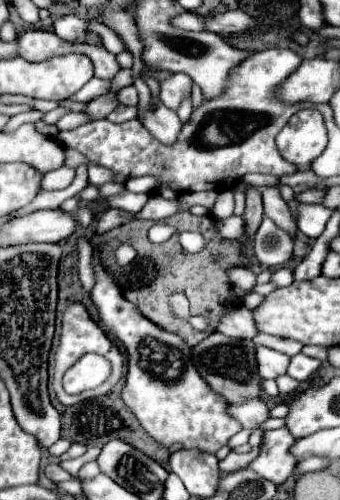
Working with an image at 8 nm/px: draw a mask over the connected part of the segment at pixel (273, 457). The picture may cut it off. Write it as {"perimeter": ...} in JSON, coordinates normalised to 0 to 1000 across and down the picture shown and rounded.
{"perimeter":[[[844,856],[785,860],[774,868],[774,888],[762,912],[726,932],[750,940],[779,960],[797,960],[809,968],[832,968],[856,948],[868,948],[874,916],[850,908],[850,892],[868,884],[868,876],[850,868]]]}

